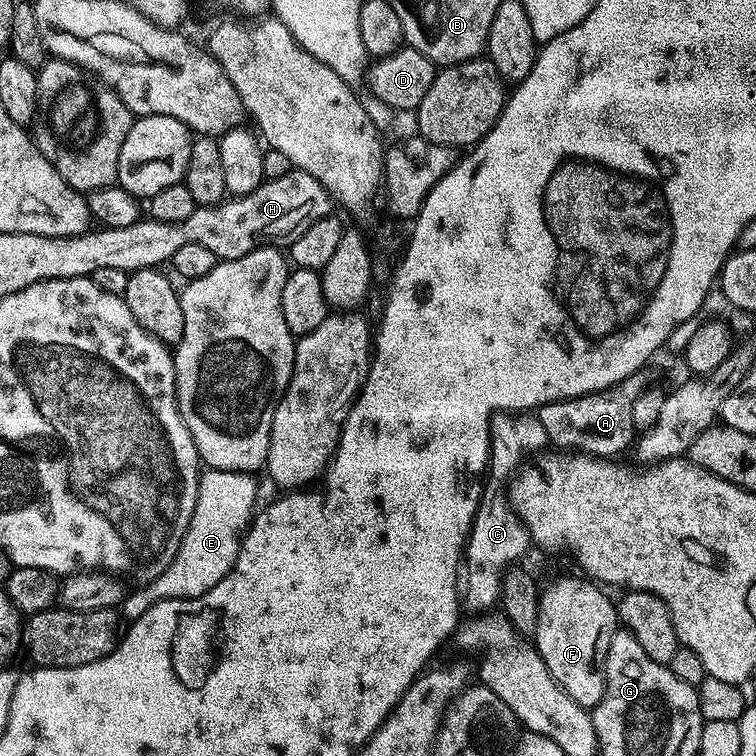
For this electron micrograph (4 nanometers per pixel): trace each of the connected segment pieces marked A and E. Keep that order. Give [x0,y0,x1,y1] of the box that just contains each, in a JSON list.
[[538,375,646,458],[118,468,257,621]]

